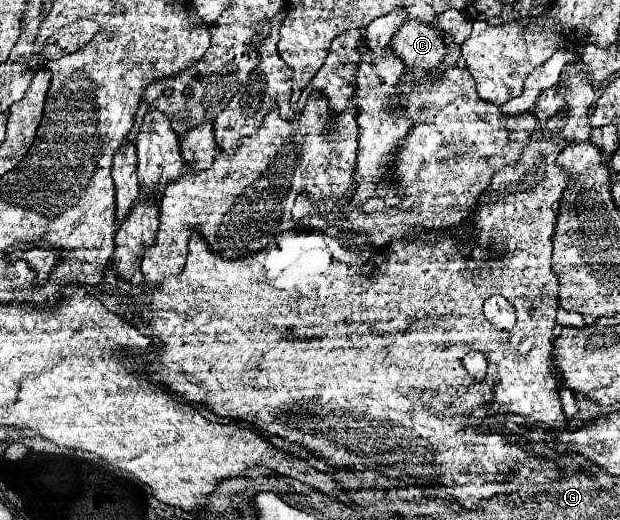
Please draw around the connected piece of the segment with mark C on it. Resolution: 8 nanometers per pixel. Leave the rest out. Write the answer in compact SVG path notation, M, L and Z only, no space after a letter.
M407 18L397 34L391 38L389 48L403 58L409 70L439 70L441 60L447 54L443 32L435 24L423 24Z

